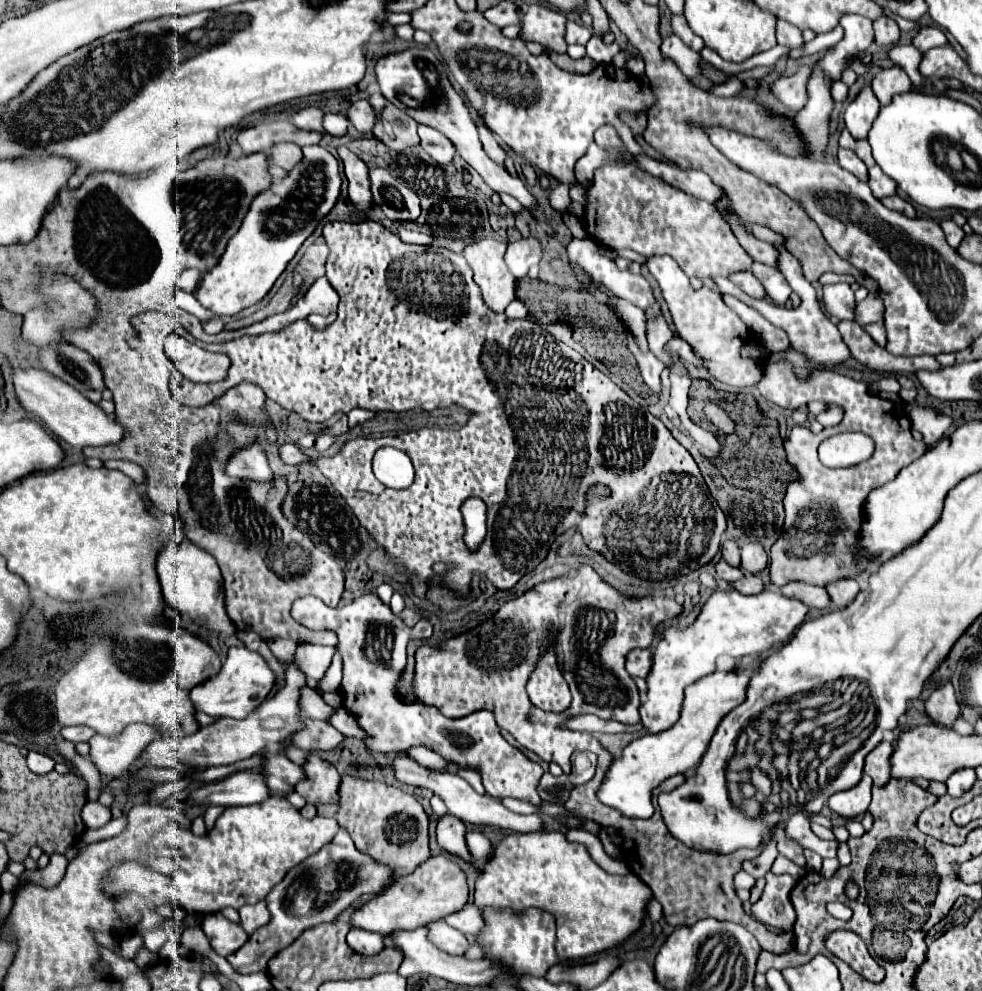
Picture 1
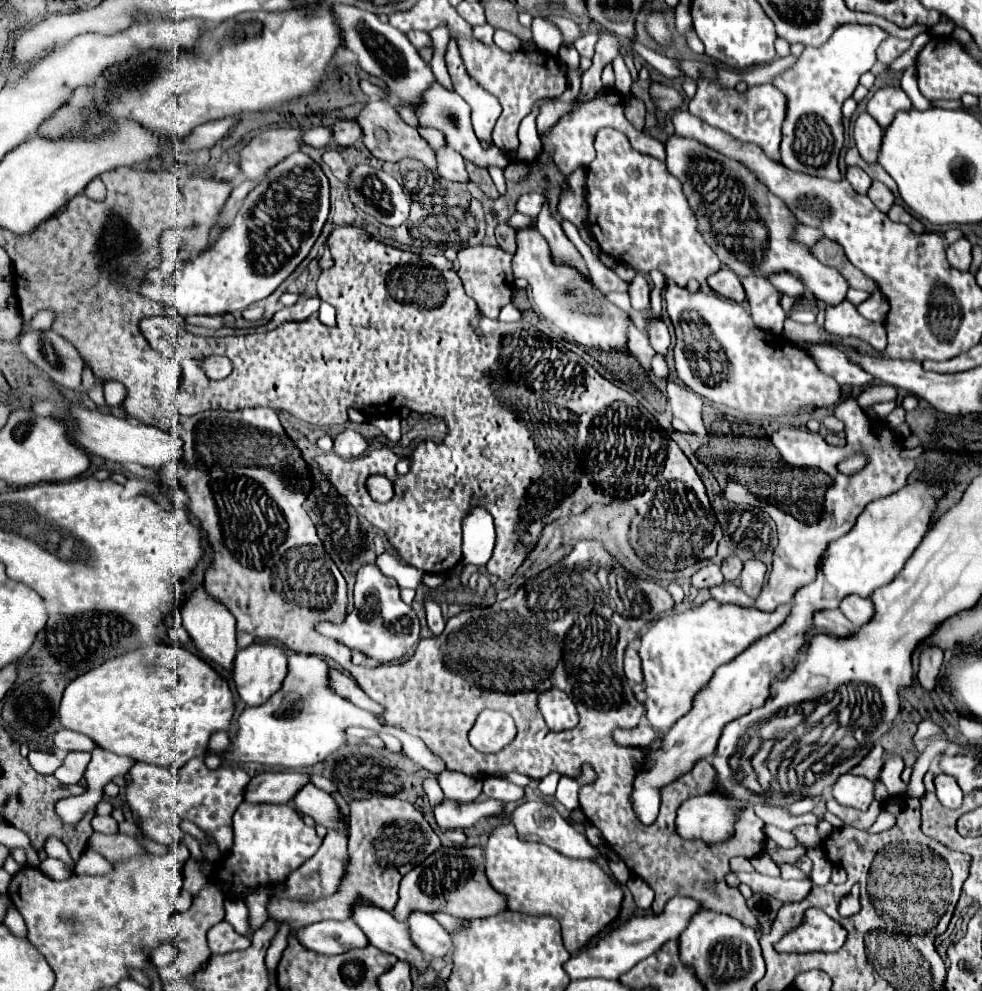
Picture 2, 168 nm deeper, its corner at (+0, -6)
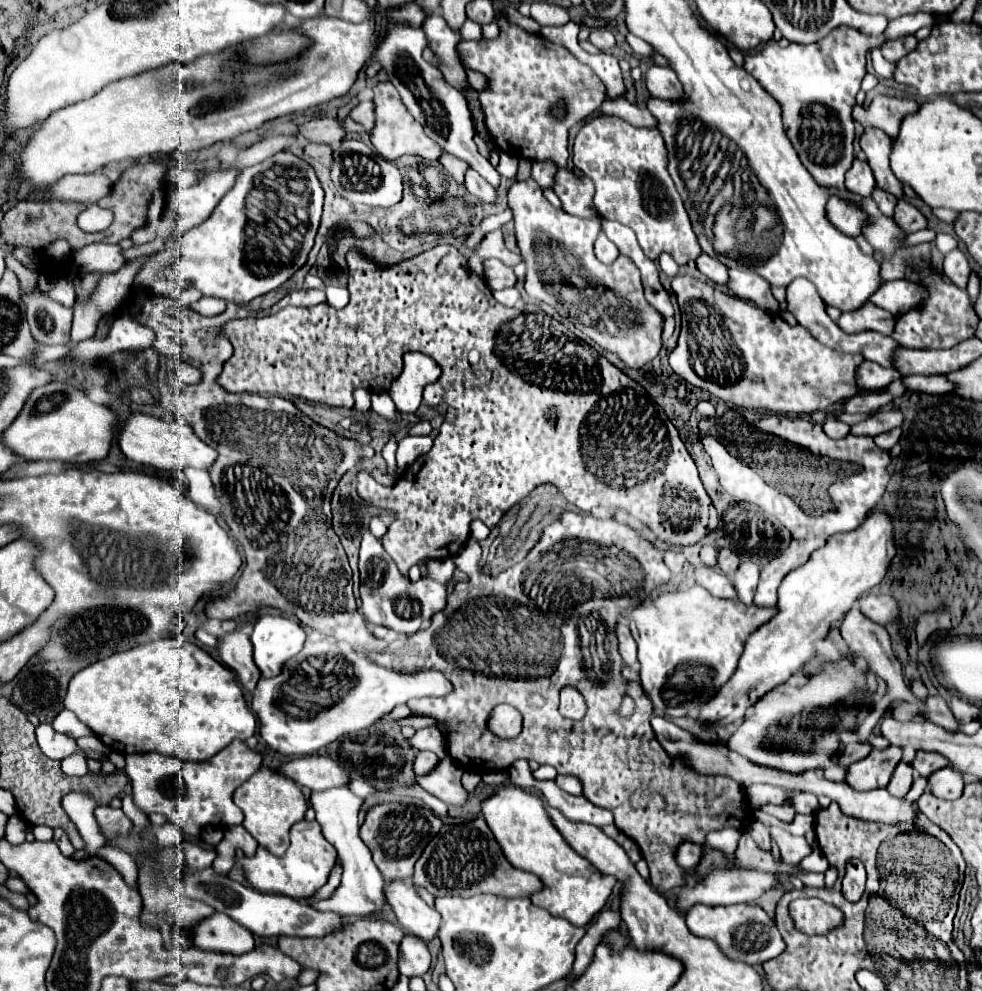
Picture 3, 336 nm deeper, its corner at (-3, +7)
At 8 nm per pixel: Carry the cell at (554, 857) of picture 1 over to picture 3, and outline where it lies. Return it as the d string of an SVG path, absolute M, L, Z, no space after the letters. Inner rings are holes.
M511 785L499 787L495 795L483 801L481 807L483 817L493 831L505 859L513 867L529 871L541 879L543 889L531 895L531 901L537 907L545 907L549 913L567 919L575 927L587 925L593 915L605 907L613 887L617 885L617 879L601 875L597 867L593 867L587 859L581 859L581 855L577 855L565 843L565 839L555 831L541 799L535 793Z

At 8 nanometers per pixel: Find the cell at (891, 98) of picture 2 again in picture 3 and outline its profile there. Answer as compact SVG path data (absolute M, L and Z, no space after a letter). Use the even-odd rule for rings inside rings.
M877 95L867 110L863 106L856 104L853 107L852 116L864 129L867 127L877 127L883 129L889 137L897 135L897 127L901 125L901 119L907 113L917 111L917 103L911 99L897 99L897 97L887 97L887 95Z

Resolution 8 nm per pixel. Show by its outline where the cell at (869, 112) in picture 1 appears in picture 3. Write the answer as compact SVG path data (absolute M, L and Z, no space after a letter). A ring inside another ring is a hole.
M867 127L859 139L859 145L867 155L867 161L869 161L869 167L873 169L877 185L883 191L893 193L895 197L903 197L903 189L901 189L903 185L889 167L889 143L891 143L891 137L885 131L873 129L873 127Z

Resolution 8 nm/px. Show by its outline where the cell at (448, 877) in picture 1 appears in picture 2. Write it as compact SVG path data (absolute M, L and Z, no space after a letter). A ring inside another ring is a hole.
M442 846L414 870L410 870L400 882L400 900L392 914L404 922L414 910L446 912L456 918L474 920L504 912L506 896L490 888L484 872L484 852L480 846Z

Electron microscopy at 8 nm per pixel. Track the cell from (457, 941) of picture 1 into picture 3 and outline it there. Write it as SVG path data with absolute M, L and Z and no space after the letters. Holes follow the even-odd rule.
M393 881L385 885L385 895L387 903L393 907L401 927L407 933L413 933L423 941L437 937L441 915L437 915L437 911L417 895L409 881Z

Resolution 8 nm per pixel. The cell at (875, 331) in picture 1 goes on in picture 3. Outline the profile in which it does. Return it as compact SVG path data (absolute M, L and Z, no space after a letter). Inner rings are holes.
M863 303L863 307L855 309L855 311L843 311L837 325L845 331L845 333L859 333L859 331L879 331L883 335L891 335L893 327L895 327L895 317L873 305L873 303Z

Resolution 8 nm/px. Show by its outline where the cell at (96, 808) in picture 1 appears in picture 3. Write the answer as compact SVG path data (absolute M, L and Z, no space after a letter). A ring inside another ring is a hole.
M97 807L95 809L95 817L97 817L97 823L101 827L101 833L105 835L105 839L115 839L115 837L121 837L125 833L131 831L133 823L131 819L121 811L121 809L113 809L113 807Z

